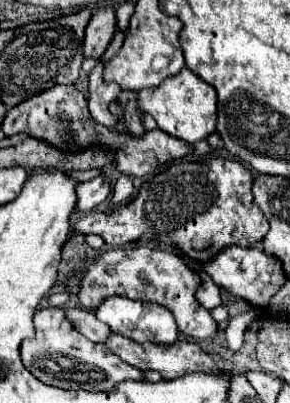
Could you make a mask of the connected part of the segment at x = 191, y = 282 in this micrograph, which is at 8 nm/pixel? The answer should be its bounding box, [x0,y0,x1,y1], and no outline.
[78,246,218,340]

